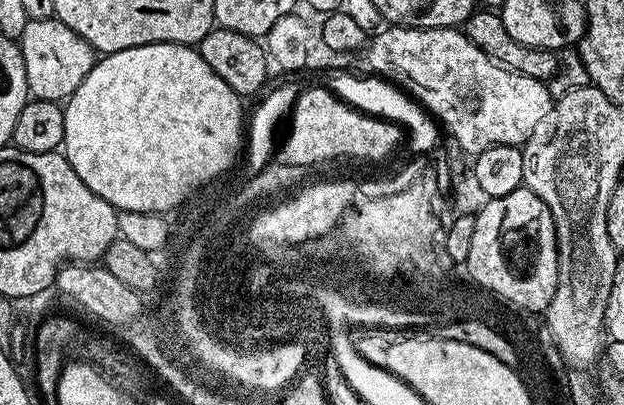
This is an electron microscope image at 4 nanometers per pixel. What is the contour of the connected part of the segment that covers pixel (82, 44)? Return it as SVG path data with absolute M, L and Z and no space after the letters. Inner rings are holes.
M32 18L24 25L20 39L26 88L31 99L39 98L61 103L68 100L80 88L80 84L92 72L96 52L68 24L57 18Z

